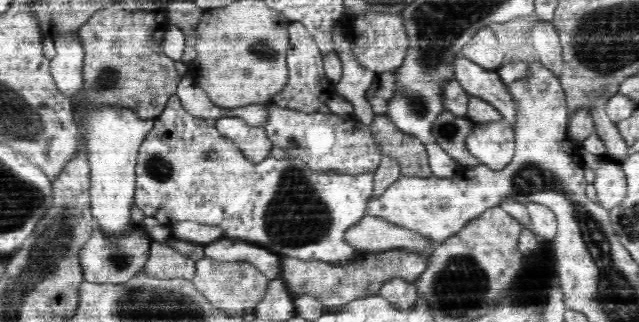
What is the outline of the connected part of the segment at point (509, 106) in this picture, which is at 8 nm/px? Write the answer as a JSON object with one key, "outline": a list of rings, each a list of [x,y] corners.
{"outline":[[[461,56],[454,60],[455,79],[470,96],[491,103],[504,116],[504,121],[515,125],[516,102],[508,92],[507,85],[494,70],[488,70],[471,59]]]}

